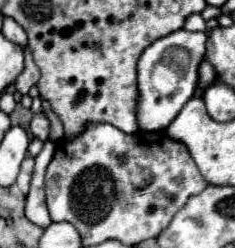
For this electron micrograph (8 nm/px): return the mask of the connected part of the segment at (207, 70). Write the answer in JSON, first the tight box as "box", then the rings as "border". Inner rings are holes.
{"box":[193,59,215,97],"border":[[[203,59],[201,61],[201,67],[199,67],[199,81],[197,81],[197,91],[193,93],[193,97],[203,97],[205,89],[215,81],[215,71],[213,71],[213,65]]]}

